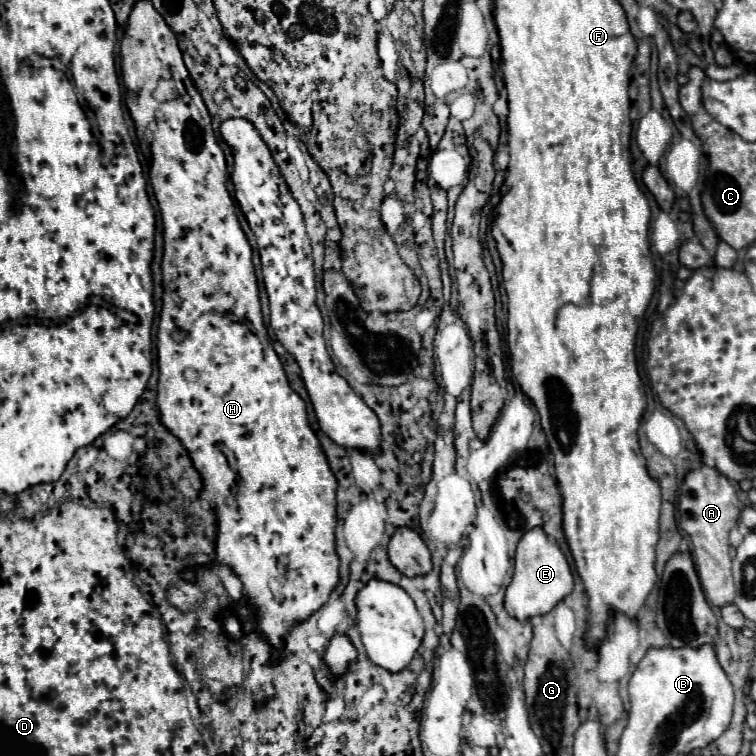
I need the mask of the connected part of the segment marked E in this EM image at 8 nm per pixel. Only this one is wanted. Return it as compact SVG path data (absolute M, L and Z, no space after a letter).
M534 527L532 531L528 531L520 539L516 549L516 569L504 599L506 611L520 621L530 619L534 615L546 615L556 607L556 603L560 603L566 595L572 593L572 587L574 587L574 581L572 581L570 565L564 553L560 551L560 547L556 545L556 541L550 539L542 531L542 527Z

